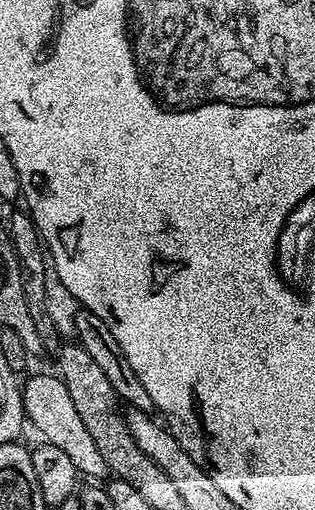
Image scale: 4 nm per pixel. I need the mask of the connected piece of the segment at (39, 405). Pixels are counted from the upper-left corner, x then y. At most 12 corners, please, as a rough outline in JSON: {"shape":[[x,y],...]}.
{"shape":[[59,375],[23,381],[27,423],[81,477],[109,475]]}

